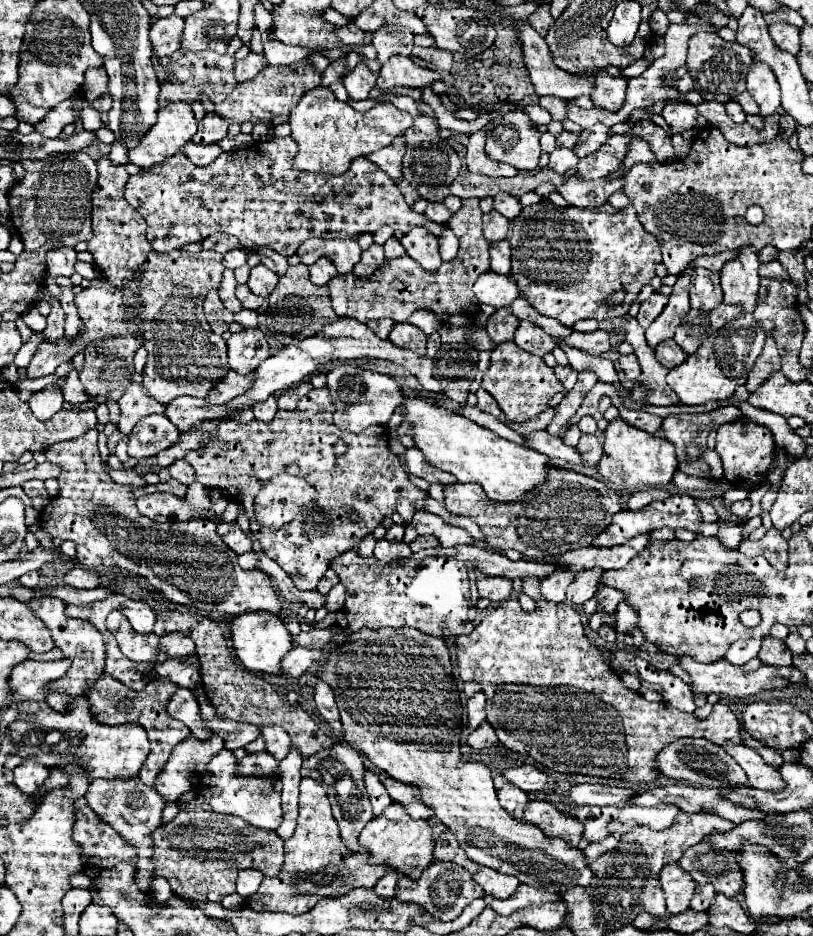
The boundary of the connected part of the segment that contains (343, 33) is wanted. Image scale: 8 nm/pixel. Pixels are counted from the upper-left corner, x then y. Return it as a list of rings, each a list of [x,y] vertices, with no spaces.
[[[347,25],[338,27],[335,32],[344,45],[359,44],[363,41],[366,35],[366,33],[362,30],[357,30],[354,32]]]

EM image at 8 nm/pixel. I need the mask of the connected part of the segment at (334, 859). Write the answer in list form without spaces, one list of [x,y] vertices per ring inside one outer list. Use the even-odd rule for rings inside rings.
[[[302,778],[298,826],[292,838],[284,842],[282,872],[278,878],[264,878],[258,892],[246,900],[246,906],[254,910],[282,910],[290,914],[302,914],[326,896],[342,896],[358,886],[372,888],[386,872],[388,866],[370,866],[366,850],[350,854],[346,846],[342,846],[338,824],[324,788],[312,778]]]

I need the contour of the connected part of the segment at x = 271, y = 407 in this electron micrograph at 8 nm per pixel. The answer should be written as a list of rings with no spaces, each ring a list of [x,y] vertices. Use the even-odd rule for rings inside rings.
[[[270,396],[266,402],[254,402],[254,416],[256,416],[256,420],[262,420],[262,422],[270,422],[272,418],[274,418],[274,414],[276,414],[276,398],[274,396]]]

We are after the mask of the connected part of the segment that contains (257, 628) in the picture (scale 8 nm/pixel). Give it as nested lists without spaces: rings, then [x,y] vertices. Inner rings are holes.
[[[246,612],[236,616],[232,620],[232,640],[236,656],[248,670],[262,674],[276,674],[276,676],[282,676],[280,662],[294,646],[292,636],[286,630],[284,622],[270,612]]]

